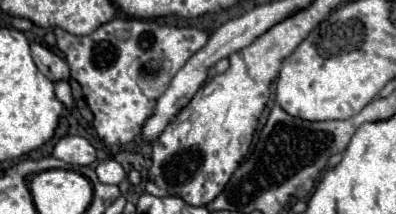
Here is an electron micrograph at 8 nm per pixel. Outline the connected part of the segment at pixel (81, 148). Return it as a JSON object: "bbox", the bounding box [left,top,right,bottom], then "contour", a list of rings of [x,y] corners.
{"bbox":[54,135,96,165],"contour":[[[66,135],[56,143],[54,157],[72,165],[92,165],[96,163],[96,149],[80,135]]]}

